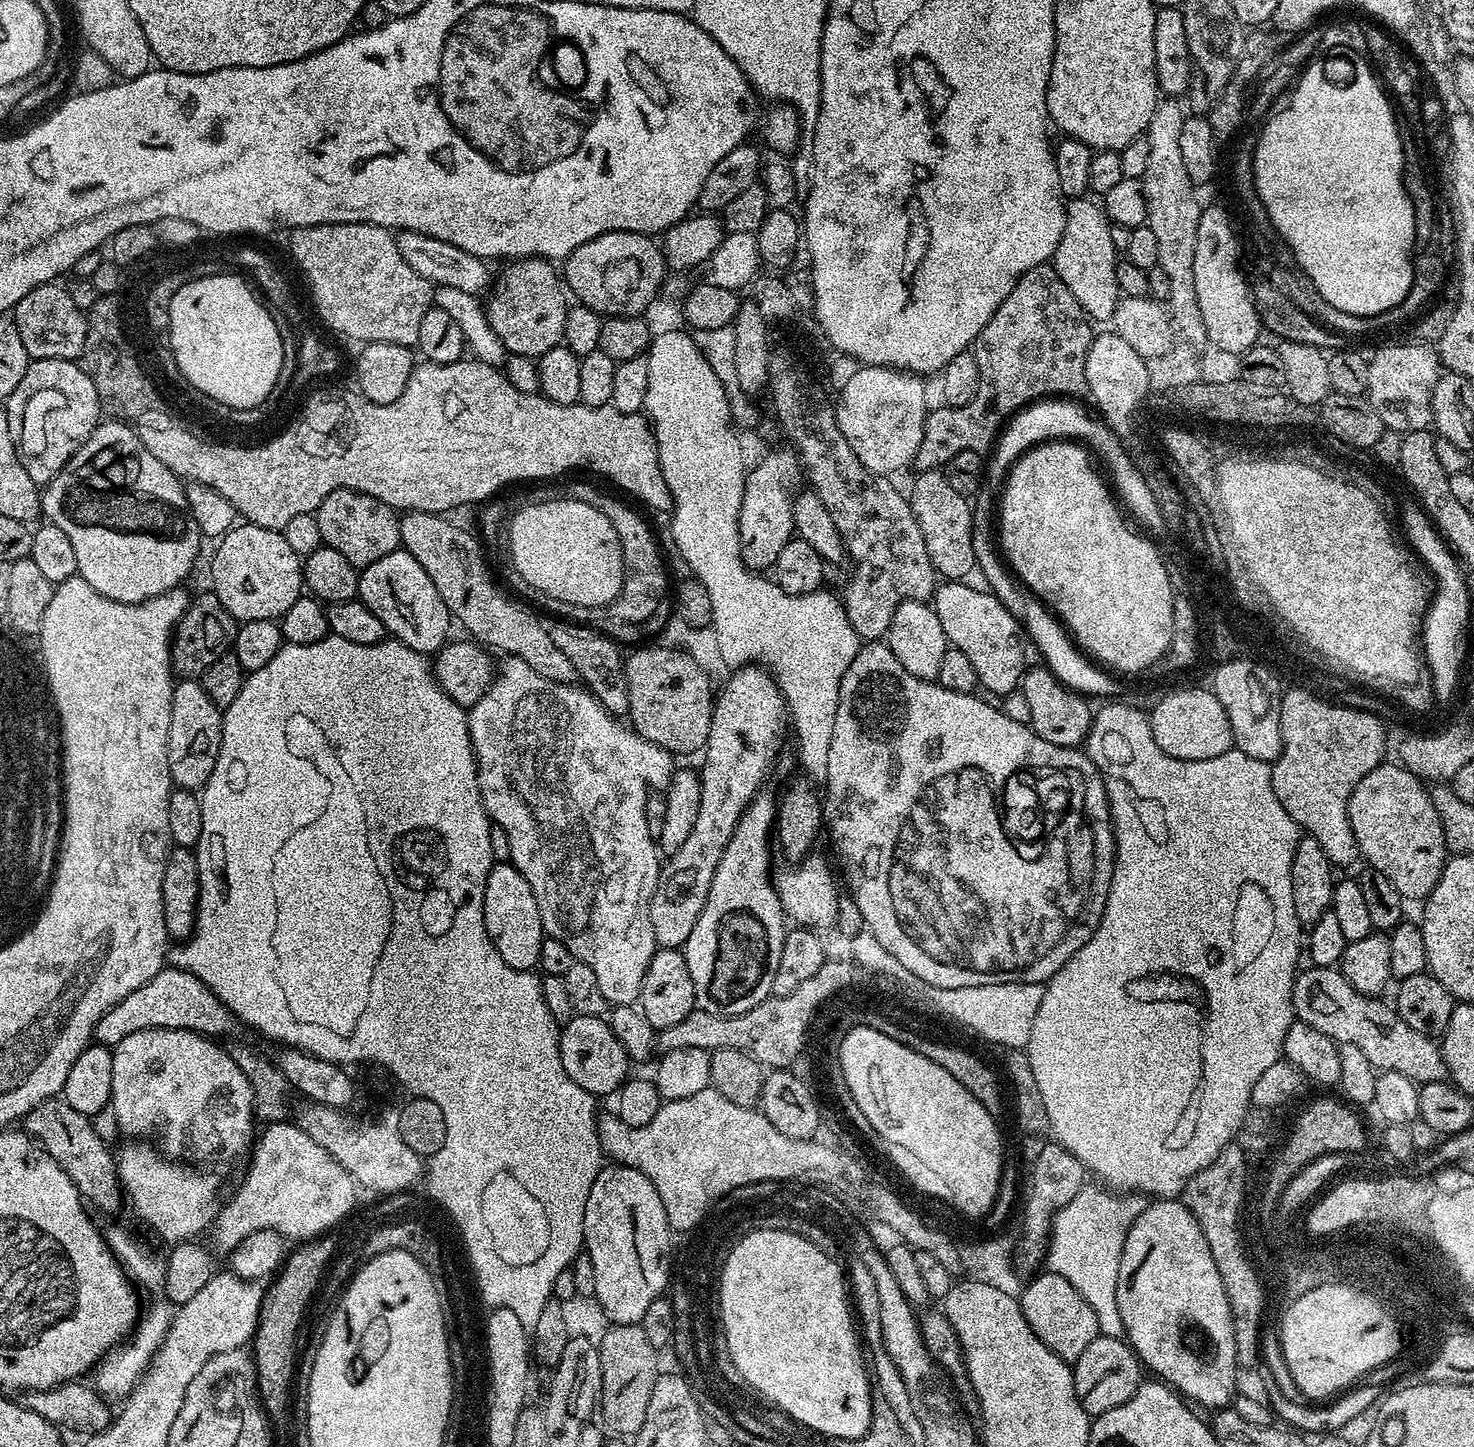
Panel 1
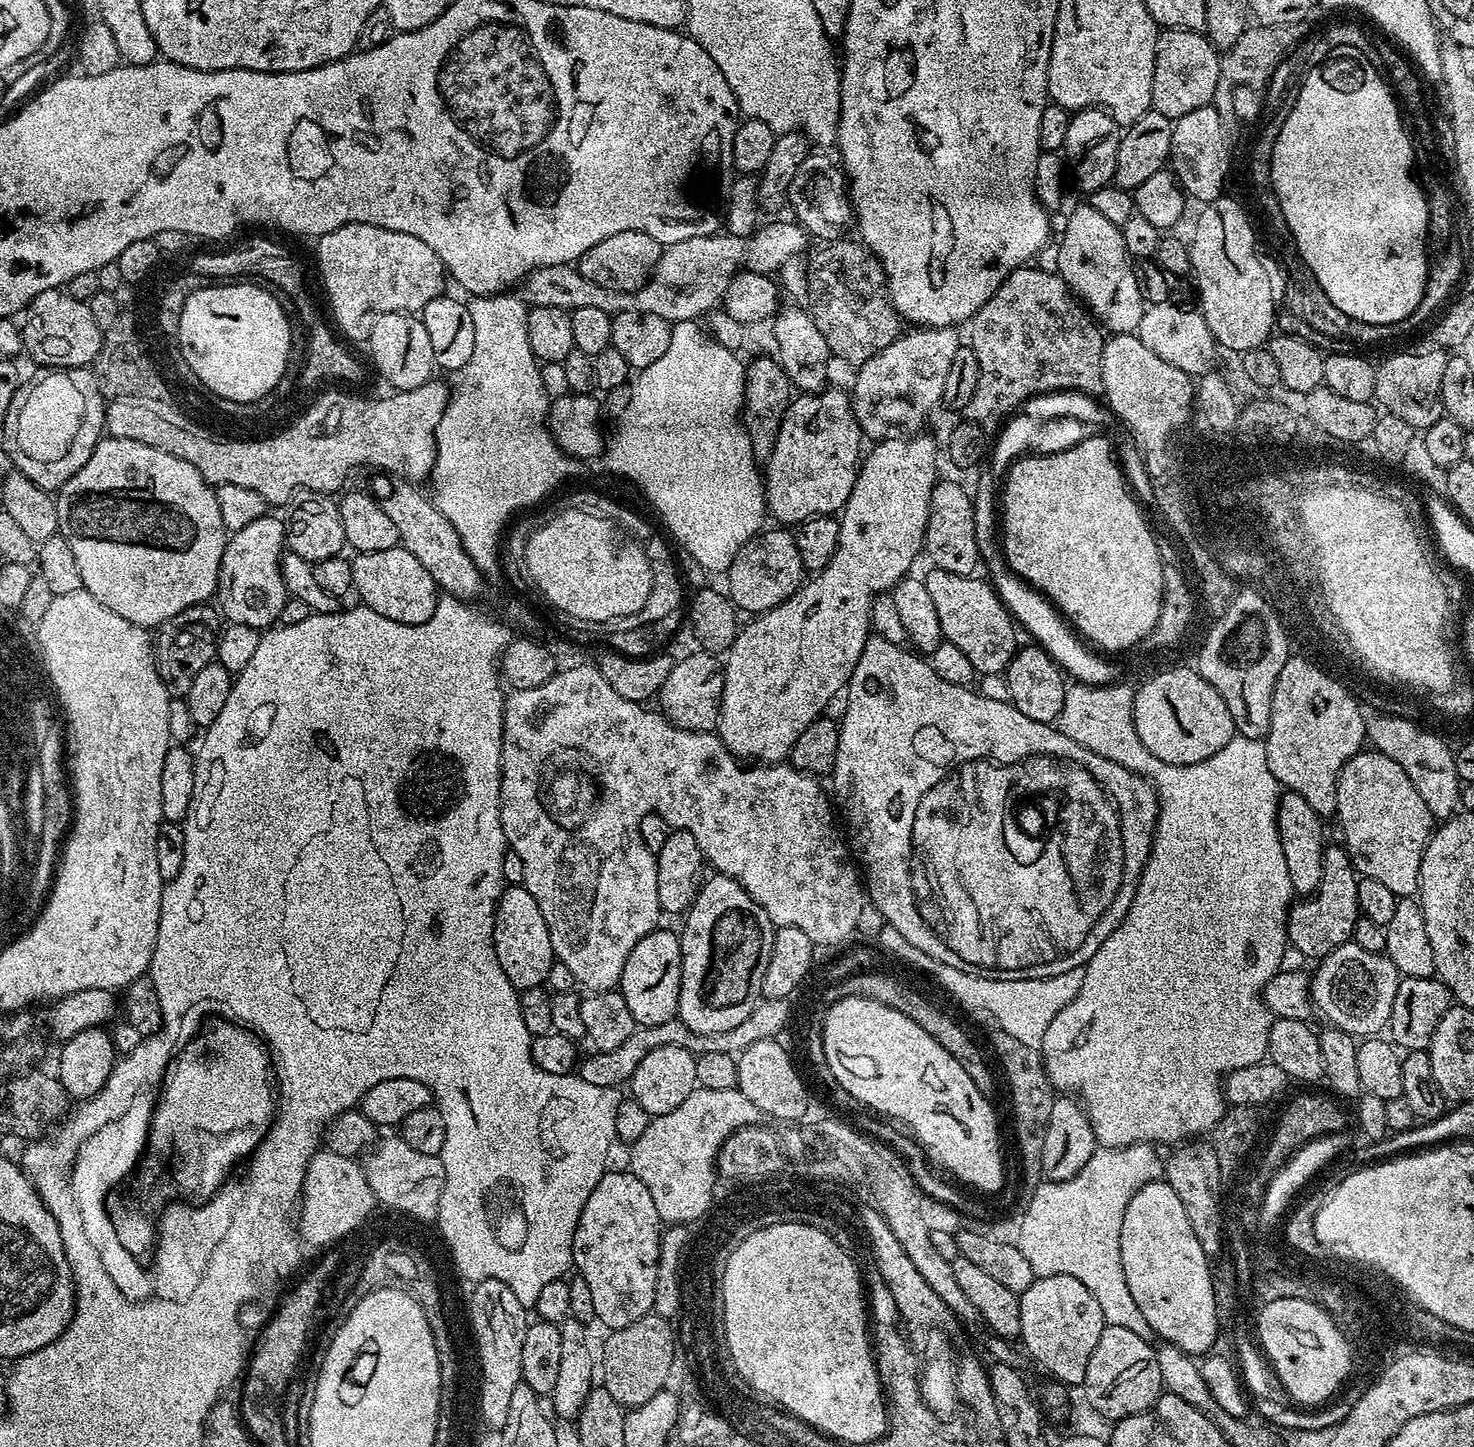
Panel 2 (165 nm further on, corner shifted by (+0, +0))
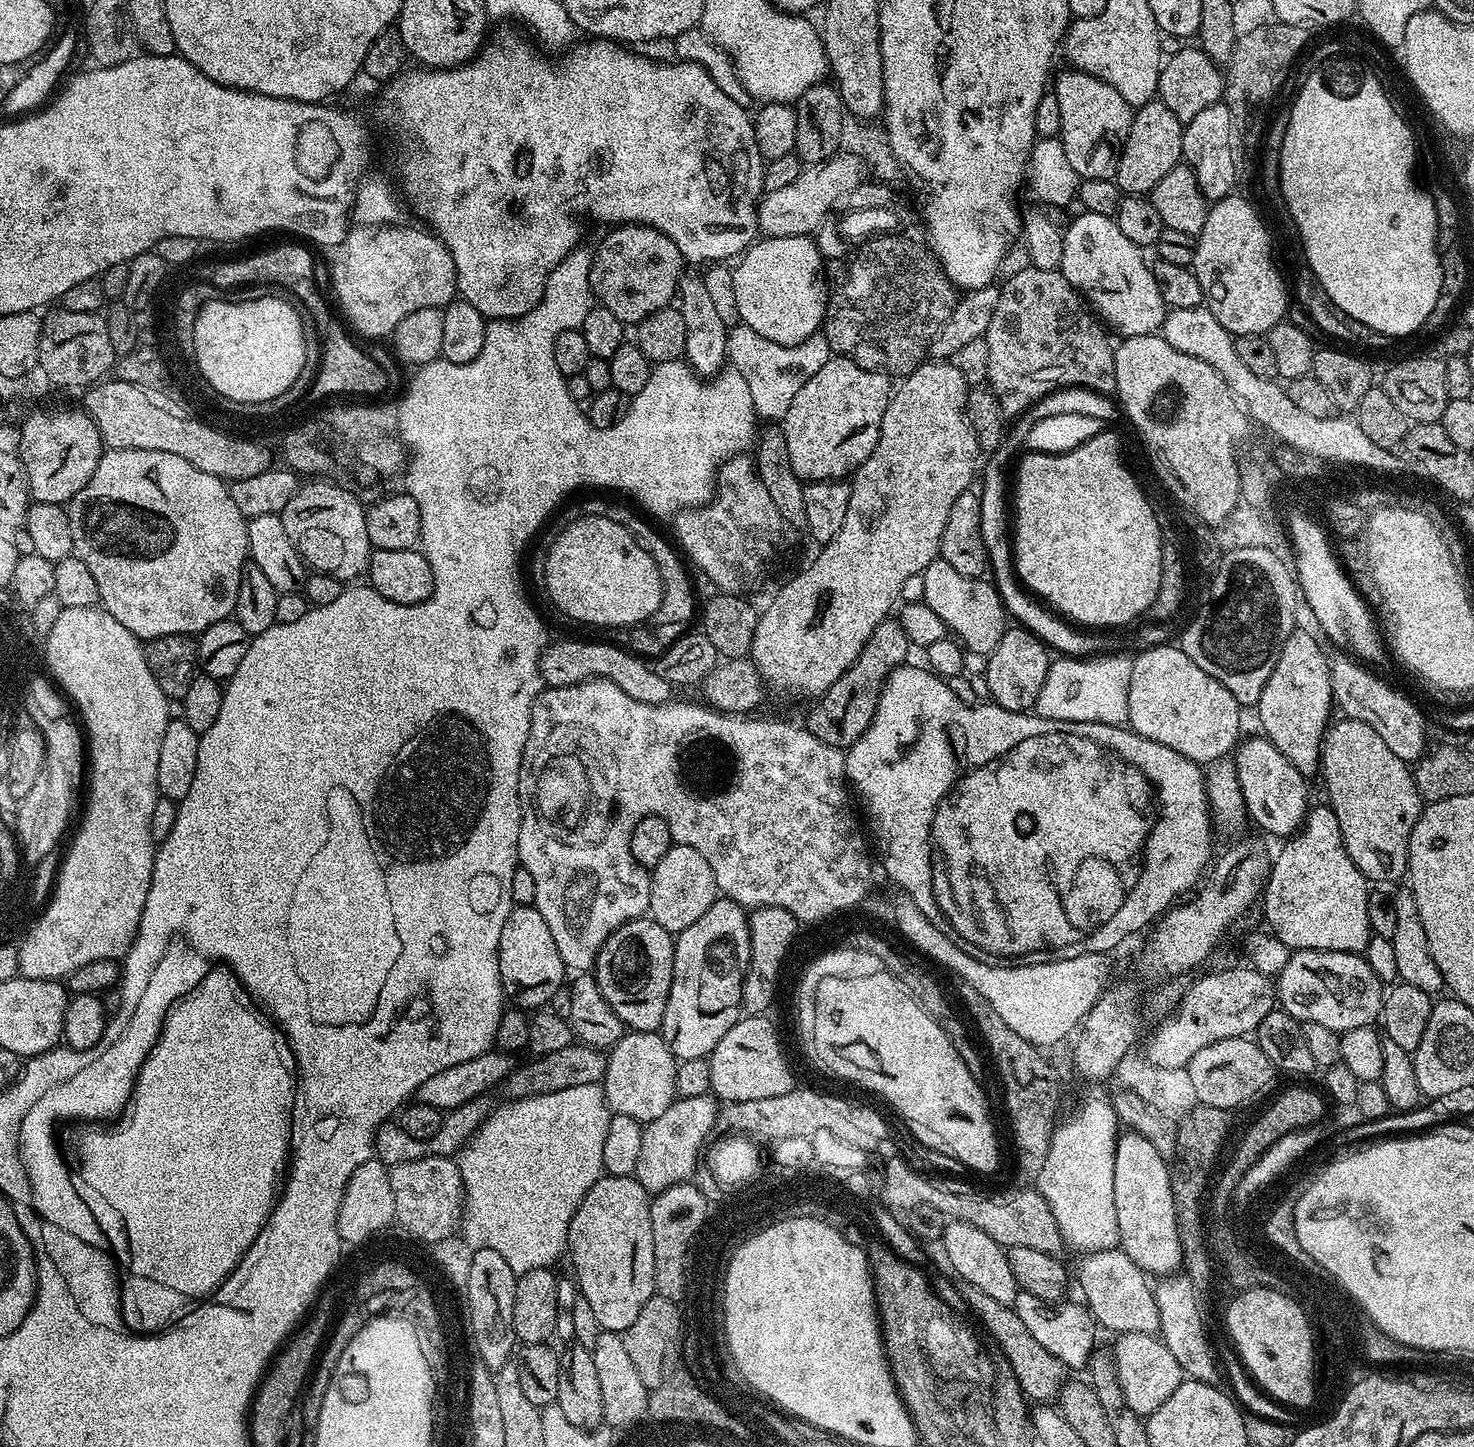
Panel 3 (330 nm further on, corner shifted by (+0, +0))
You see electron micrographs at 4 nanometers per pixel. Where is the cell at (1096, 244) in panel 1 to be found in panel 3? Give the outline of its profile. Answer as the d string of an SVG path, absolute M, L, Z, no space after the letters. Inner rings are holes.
M1097 210L1082 214L1070 224L1072 225L1069 228L1063 229L1064 245L1059 272L1076 287L1076 291L1094 309L1095 315L1113 333L1120 332L1121 337L1151 336L1159 333L1164 326L1166 305L1162 298L1162 290L1158 290L1158 282L1152 273L1152 264L1144 261L1145 253L1142 249L1134 242L1130 242L1130 238L1126 238L1122 230L1118 230L1111 215L1103 216Z

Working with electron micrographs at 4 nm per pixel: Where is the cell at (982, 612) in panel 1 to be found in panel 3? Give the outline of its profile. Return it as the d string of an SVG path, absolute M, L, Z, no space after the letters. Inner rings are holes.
M939 558L930 562L930 566L926 566L922 575L926 582L923 603L928 604L930 610L938 614L938 618L942 618L949 633L967 651L989 656L994 646L1002 642L1004 629L1010 624L1000 591L996 589L995 583L988 578L958 574L958 570L950 566L950 562Z

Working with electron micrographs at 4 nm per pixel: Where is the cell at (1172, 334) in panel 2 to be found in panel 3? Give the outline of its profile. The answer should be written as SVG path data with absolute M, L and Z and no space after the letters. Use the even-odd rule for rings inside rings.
M1207 307L1171 309L1165 315L1162 335L1166 342L1170 342L1170 346L1174 346L1174 350L1182 350L1182 354L1190 354L1190 358L1202 358L1202 362L1210 362L1210 366L1216 365L1231 381L1236 392L1244 395L1251 405L1252 413L1264 424L1268 424L1273 431L1279 432L1279 437L1288 441L1290 446L1293 443L1305 451L1332 459L1355 460L1380 468L1393 468L1392 456L1385 455L1378 447L1373 447L1352 424L1339 420L1316 420L1312 416L1306 416L1304 411L1296 408L1297 404L1289 403L1272 384L1252 376L1253 372L1248 372L1249 368L1238 359L1236 341L1232 333L1224 329L1222 322L1218 322L1218 318L1214 318L1214 314L1209 312Z

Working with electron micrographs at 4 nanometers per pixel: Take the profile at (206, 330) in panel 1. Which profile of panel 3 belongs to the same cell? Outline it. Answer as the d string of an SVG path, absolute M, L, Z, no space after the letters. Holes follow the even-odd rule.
M264 297L264 298L258 298L257 301L244 301L244 302L238 302L237 304L234 301L222 301L219 299L219 301L209 309L203 309L202 314L200 315L200 324L198 326L198 347L200 347L200 365L202 365L202 371L208 372L208 383L210 387L213 388L220 396L225 396L226 399L232 399L234 402L238 403L266 403L270 399L274 399L275 396L278 394L282 394L291 384L294 382L294 378L298 378L299 371L303 368L303 362L306 358L306 342L303 340L303 330L304 330L304 324L300 318L300 316L295 312L294 306L291 304L288 304L284 300L279 300L276 297Z

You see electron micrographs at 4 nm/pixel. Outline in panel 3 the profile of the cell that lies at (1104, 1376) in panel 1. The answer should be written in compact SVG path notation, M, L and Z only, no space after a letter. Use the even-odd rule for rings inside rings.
M1122 1332L1115 1337L1116 1345L1111 1345L1110 1351L1116 1360L1116 1373L1128 1399L1128 1405L1142 1418L1154 1414L1174 1390L1186 1378L1182 1366L1174 1359L1174 1354L1166 1350L1164 1341L1159 1335L1150 1332Z

